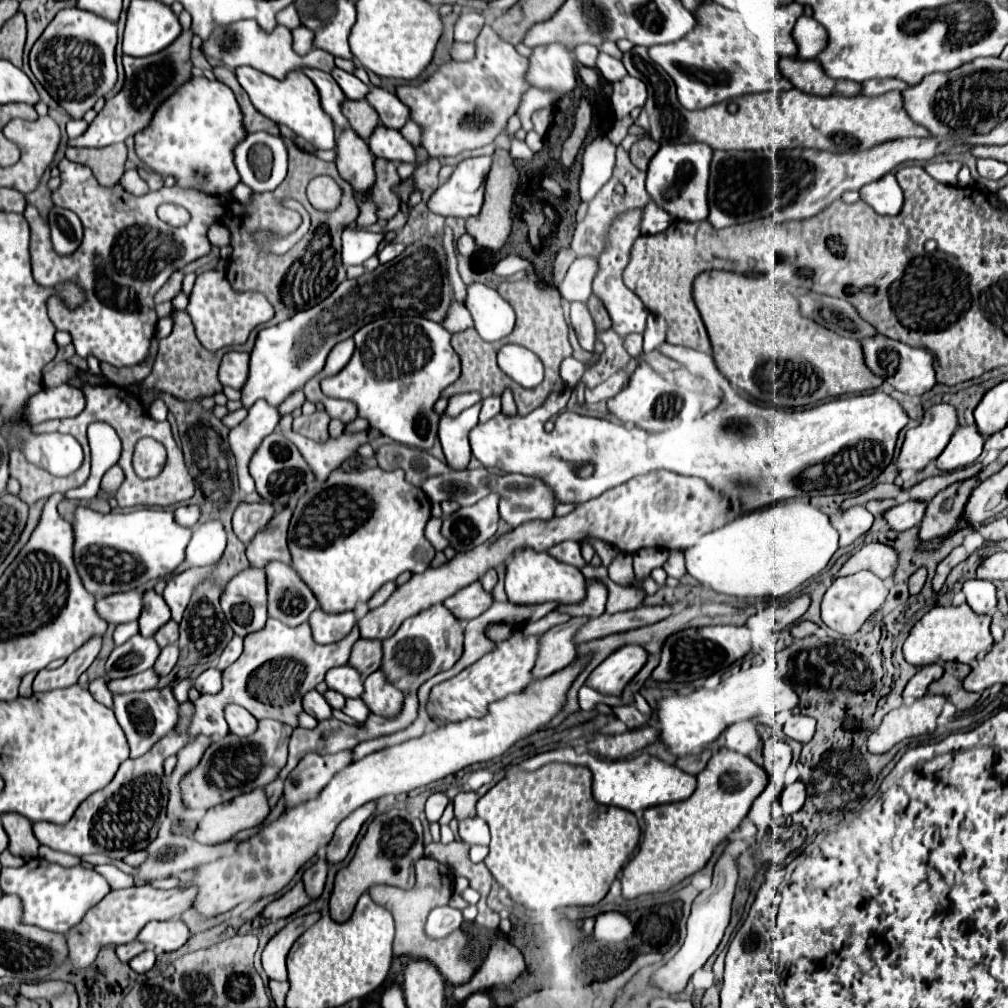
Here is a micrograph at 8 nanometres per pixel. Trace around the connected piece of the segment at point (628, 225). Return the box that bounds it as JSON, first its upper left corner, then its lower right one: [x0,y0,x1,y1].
[594,212,648,336]

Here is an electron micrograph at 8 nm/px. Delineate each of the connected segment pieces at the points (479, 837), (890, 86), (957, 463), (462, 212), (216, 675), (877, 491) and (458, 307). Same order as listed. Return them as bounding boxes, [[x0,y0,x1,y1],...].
[[460,816,490,844],[862,80,906,96],[936,426,984,472],[428,156,492,218],[196,668,222,694],[862,484,900,500],[444,302,474,334]]

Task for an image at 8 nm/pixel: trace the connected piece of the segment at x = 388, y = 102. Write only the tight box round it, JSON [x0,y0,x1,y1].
[366,88,410,130]

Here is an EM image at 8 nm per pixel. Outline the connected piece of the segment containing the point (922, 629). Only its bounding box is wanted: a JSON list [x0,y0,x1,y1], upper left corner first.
[904,604,994,666]

